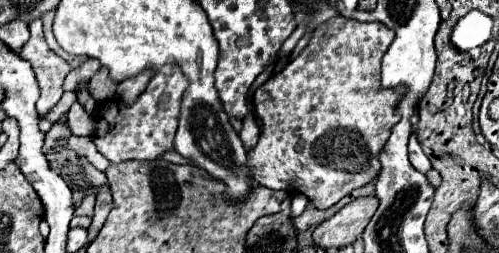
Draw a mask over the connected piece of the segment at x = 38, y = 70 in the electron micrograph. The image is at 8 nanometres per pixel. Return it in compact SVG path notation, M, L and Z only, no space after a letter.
M34 19L30 23L30 39L28 43L22 47L20 51L22 59L30 61L38 85L40 85L40 99L36 101L36 111L40 115L48 113L62 97L64 89L64 77L70 73L70 65L58 57L54 51L50 51L50 47L44 41L44 33L42 33L42 21Z

